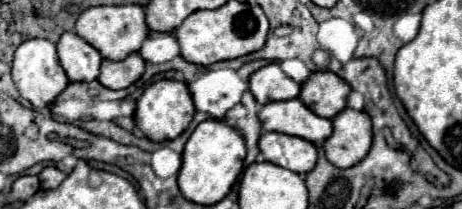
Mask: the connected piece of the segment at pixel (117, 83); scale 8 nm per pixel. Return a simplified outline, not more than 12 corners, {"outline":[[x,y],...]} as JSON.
{"outline":[[140,54],[102,60],[98,82],[110,90],[132,86],[144,74]]}

